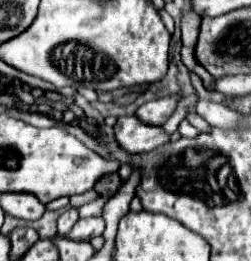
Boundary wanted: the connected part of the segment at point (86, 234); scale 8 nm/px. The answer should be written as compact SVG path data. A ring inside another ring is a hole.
M91 217L91 219L79 219L71 231L67 233L67 239L73 241L89 241L91 237L101 235L105 229L105 221L101 217Z

